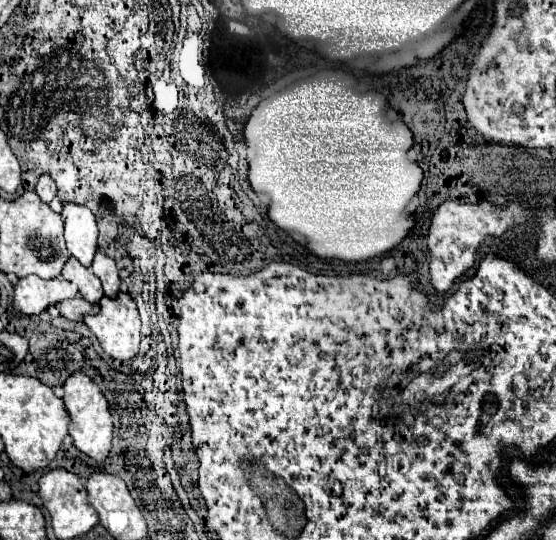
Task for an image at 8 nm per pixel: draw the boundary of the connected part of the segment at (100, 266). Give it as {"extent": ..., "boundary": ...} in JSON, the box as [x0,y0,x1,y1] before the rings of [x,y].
{"extent":[91,251,119,297],"boundary":[[[97,251],[95,259],[93,259],[93,265],[91,265],[91,271],[101,279],[105,295],[115,297],[117,291],[119,291],[119,273],[117,273],[115,261],[111,257],[107,257],[105,253]]]}

